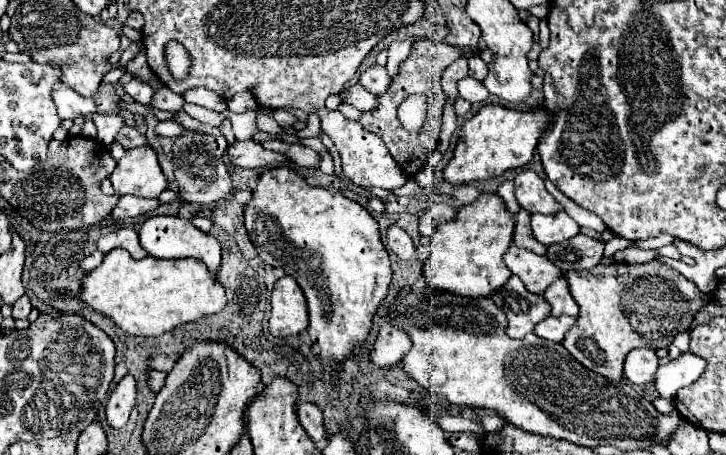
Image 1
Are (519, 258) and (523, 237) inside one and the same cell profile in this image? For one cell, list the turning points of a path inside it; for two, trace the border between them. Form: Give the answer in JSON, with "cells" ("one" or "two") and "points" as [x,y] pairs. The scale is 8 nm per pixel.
{"cells":"two","points":[[512,244],[514,244],[516,247],[527,249],[533,251],[534,253],[546,256]]}

